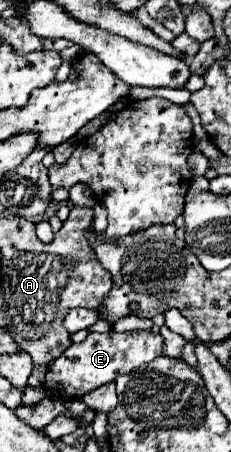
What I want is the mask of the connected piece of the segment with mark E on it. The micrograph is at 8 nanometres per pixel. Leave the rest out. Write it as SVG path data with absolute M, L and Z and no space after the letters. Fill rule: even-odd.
M137 330L137 332L107 332L107 334L89 334L85 342L71 344L47 370L45 376L45 390L57 392L61 398L81 398L87 392L113 382L119 374L127 374L133 368L139 368L141 364L147 364L149 360L161 356L161 344L163 338L159 334L151 334L149 330Z

